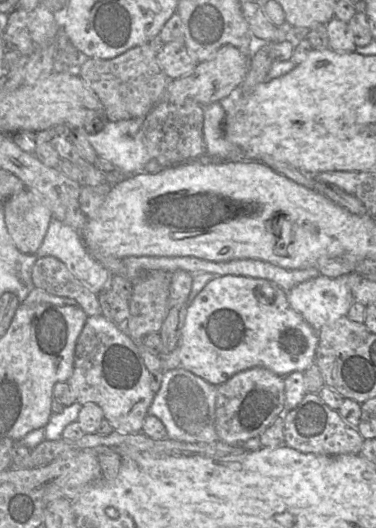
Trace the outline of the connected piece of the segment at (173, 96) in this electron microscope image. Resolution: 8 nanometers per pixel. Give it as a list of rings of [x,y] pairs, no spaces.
[[[224,45],[211,59],[198,63],[188,75],[170,80],[164,92],[164,99],[174,104],[182,104],[186,99],[192,99],[203,107],[219,102],[241,85],[248,72],[250,57],[233,45]]]

